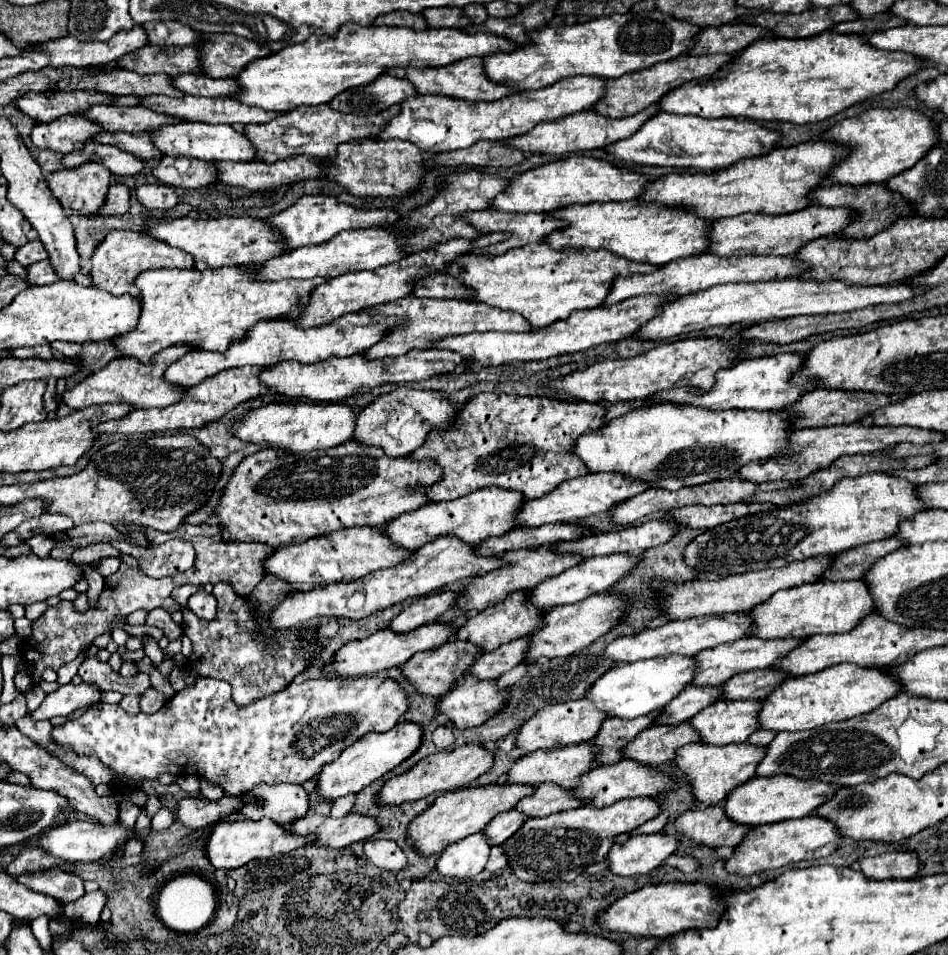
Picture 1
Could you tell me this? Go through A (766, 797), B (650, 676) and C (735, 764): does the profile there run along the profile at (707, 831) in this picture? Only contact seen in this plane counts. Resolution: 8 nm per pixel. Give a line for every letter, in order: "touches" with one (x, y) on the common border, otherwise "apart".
A: touches (732, 820)
B: apart
C: touches (707, 806)

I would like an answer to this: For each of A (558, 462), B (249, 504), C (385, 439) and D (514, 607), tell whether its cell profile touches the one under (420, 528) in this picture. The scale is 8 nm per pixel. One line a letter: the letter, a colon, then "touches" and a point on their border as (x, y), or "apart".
A: touches (476, 491)
B: touches (402, 513)
C: apart
D: apart

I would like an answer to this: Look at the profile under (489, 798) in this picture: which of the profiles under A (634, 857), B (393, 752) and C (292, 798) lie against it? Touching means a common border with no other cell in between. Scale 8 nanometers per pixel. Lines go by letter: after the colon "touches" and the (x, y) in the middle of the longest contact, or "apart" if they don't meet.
A: apart
B: apart
C: apart

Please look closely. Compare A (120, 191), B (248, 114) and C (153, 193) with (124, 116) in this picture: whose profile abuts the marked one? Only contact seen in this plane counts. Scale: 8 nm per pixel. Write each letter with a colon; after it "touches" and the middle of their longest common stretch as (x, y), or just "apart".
A: apart
B: touches (160, 112)
C: apart

